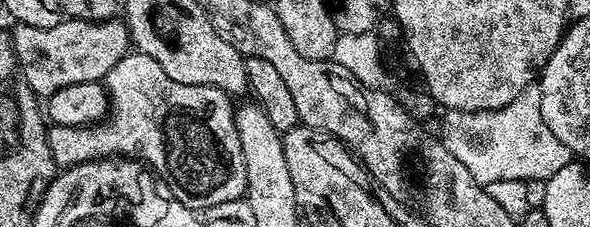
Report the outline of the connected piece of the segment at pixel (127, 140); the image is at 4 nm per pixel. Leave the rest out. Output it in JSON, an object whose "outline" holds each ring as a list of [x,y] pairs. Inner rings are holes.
{"outline":[[[138,51],[128,52],[121,58],[117,67],[109,71],[105,78],[105,88],[109,98],[109,112],[104,120],[94,125],[65,127],[51,125],[47,131],[47,142],[56,166],[70,167],[86,161],[104,159],[138,159],[144,166],[160,171],[167,165],[167,144],[175,133],[176,169],[165,177],[166,187],[185,207],[202,211],[217,203],[229,203],[243,197],[247,191],[247,164],[241,149],[241,135],[235,122],[236,108],[231,105],[232,98],[221,92],[215,85],[190,85],[169,79],[165,71],[149,55]],[[191,161],[195,161],[195,181],[183,181],[191,173]]]}

